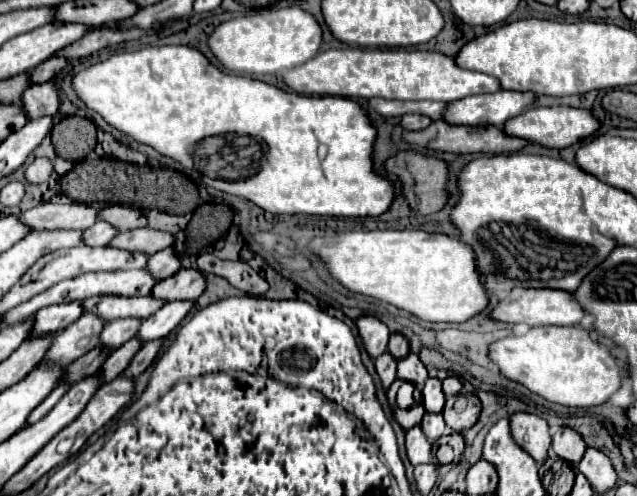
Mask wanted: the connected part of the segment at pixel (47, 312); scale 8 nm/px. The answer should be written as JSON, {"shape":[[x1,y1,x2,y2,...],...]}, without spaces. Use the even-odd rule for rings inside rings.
{"shape":[[63,303,63,305,55,305,55,307,43,307,43,311,39,311,35,315,35,323,33,323,27,339,45,337,49,333,51,335,59,333,79,317,81,317,81,303]]}

